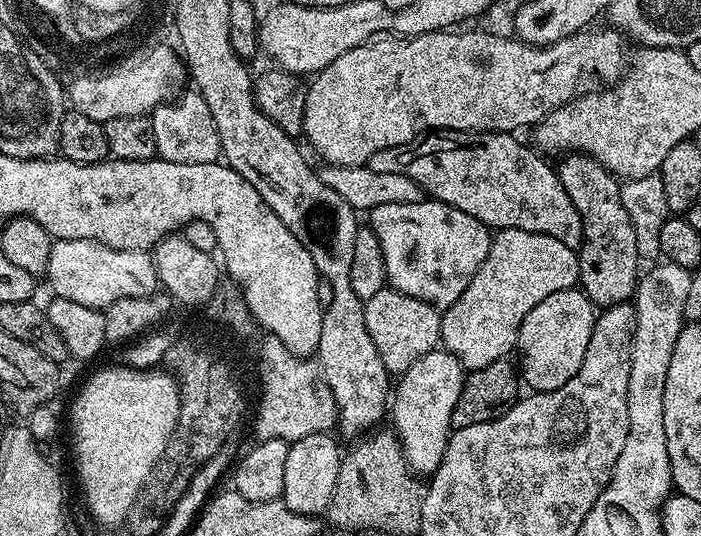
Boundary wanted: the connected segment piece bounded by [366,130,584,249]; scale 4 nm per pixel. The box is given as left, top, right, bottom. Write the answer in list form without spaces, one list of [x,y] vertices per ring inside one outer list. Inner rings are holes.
[[[436,130],[424,134],[415,141],[416,148],[408,144],[399,144],[396,148],[378,150],[367,163],[370,170],[378,170],[378,174],[414,174],[416,185],[421,193],[433,200],[454,206],[482,222],[490,230],[509,228],[510,230],[530,230],[534,234],[546,234],[550,238],[558,238],[565,246],[579,249],[584,240],[582,234],[582,218],[570,202],[570,194],[562,186],[555,167],[547,164],[539,151],[527,148],[515,135],[507,132],[449,132]]]

